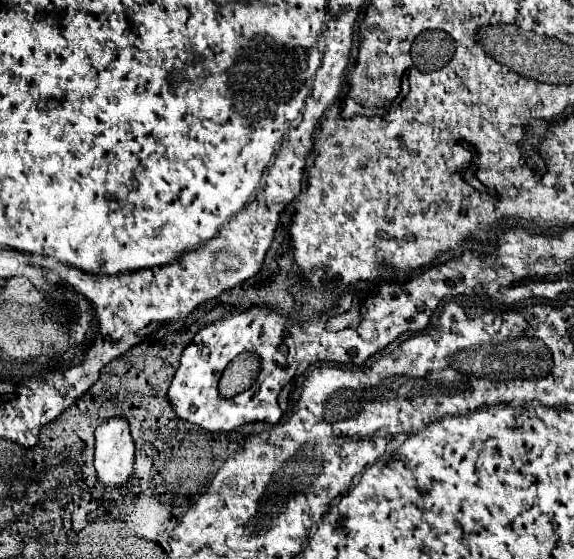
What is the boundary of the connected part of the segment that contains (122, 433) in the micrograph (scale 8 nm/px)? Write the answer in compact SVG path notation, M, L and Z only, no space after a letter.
M109 418L95 430L95 470L105 488L125 488L135 468L135 446L123 418Z

